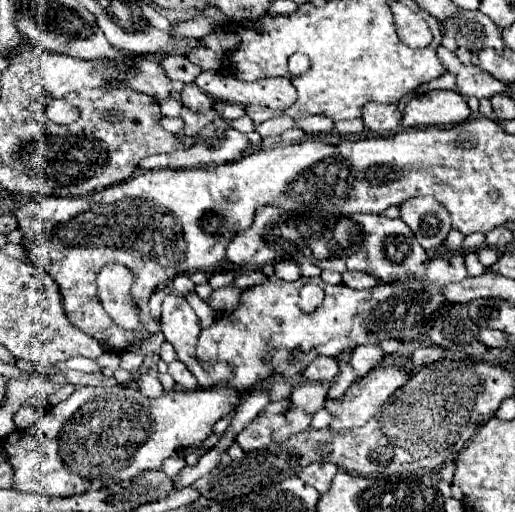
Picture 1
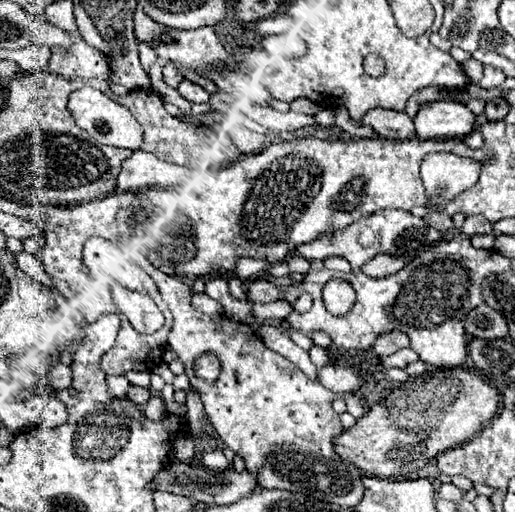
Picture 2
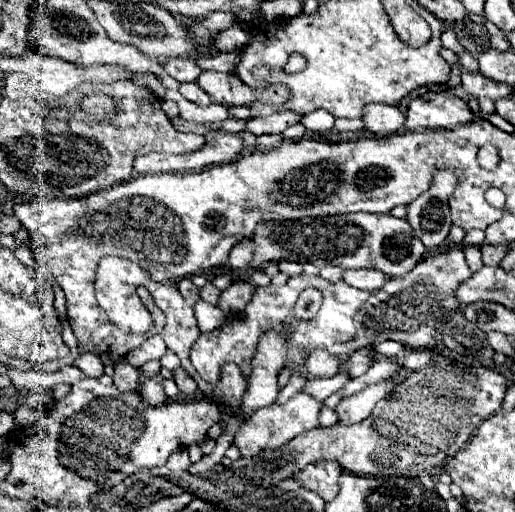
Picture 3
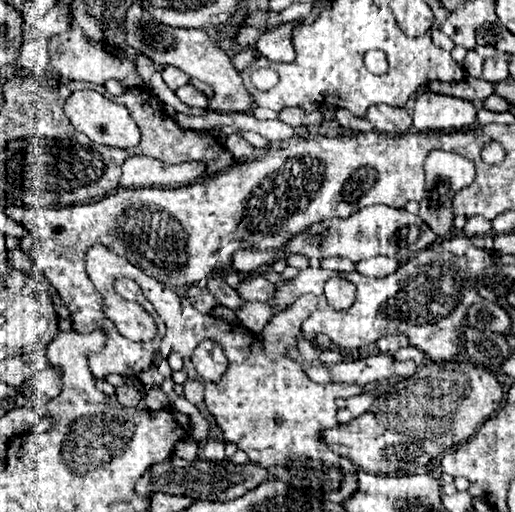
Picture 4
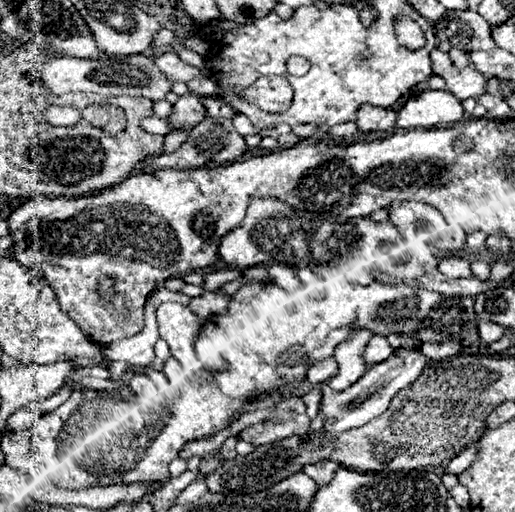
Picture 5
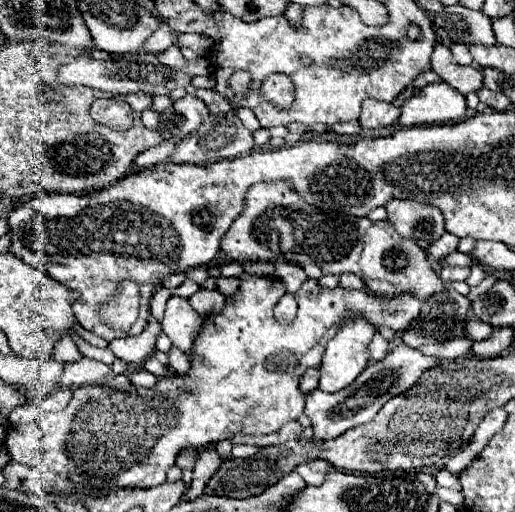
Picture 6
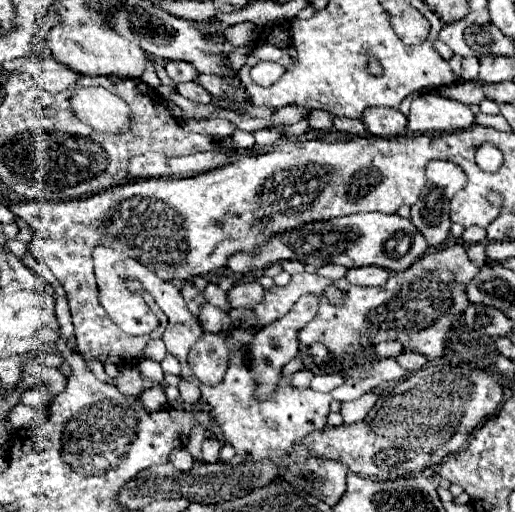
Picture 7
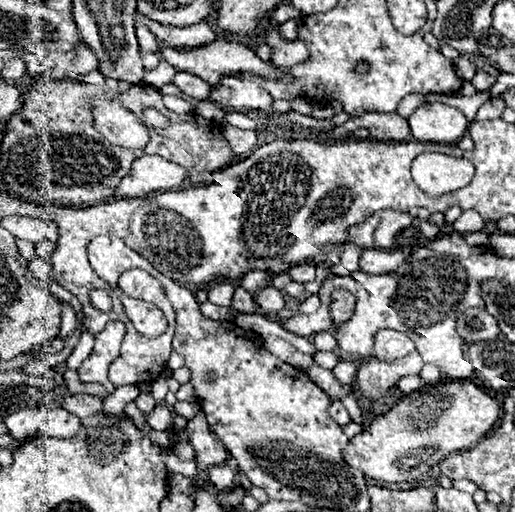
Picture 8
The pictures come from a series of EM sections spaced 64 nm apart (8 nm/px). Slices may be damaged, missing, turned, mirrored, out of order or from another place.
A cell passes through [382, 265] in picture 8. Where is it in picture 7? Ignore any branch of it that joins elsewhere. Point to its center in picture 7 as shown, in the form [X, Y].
[370, 276]

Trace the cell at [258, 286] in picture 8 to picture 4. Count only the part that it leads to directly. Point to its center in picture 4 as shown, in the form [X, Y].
[379, 230]

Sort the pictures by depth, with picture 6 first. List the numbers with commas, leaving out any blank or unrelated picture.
6, 5, 1, 3, 7, 4, 2, 8

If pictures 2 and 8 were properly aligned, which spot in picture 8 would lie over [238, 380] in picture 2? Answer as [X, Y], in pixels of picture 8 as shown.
[241, 387]

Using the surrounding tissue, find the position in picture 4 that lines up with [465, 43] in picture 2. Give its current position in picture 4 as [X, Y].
[466, 40]

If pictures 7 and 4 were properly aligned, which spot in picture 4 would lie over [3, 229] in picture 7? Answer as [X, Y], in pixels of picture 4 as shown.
[0, 235]

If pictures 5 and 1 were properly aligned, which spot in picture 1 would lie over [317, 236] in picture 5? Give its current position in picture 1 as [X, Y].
[322, 233]

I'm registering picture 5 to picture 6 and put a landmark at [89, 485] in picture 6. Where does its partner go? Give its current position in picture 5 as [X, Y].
[94, 482]

